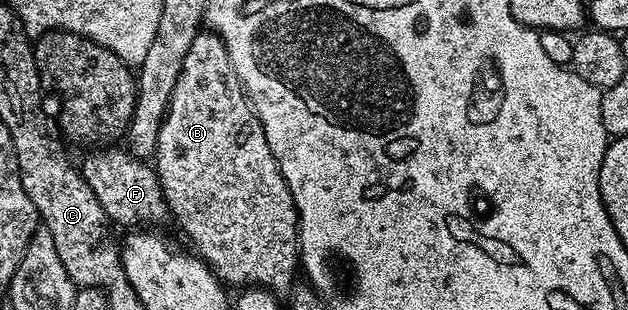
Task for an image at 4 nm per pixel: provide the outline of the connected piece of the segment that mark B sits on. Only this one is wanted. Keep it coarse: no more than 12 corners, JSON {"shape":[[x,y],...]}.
{"shape":[[218,32],[189,47],[153,167],[224,285],[283,294],[299,216]]}

